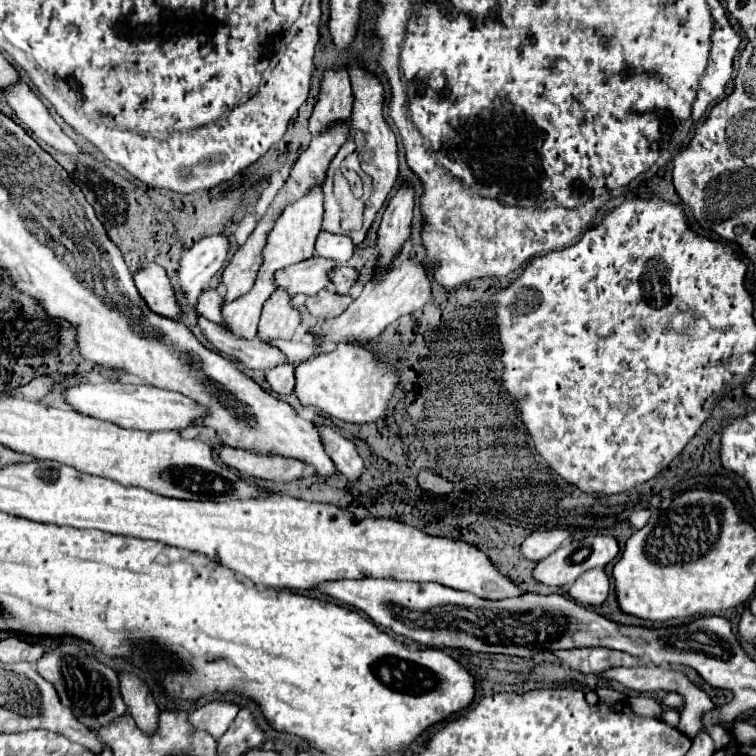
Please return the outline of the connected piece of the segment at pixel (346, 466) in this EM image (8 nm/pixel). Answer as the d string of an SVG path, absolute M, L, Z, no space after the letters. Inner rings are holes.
M315 423L319 435L321 435L321 443L325 447L325 453L333 459L335 467L347 475L347 479L355 481L359 479L361 471L363 471L363 459L359 457L353 441L349 441L347 437L343 437L339 431L335 431L333 427Z

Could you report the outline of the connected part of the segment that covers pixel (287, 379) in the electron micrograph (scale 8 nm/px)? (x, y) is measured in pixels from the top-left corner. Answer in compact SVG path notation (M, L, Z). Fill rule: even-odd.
M283 363L273 367L273 371L267 373L267 381L271 389L279 395L289 395L295 387L295 365L297 363Z

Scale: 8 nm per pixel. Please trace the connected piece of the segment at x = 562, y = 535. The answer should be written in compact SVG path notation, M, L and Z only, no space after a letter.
M551 527L551 529L543 529L543 531L533 531L523 541L521 553L527 559L541 561L547 555L551 555L555 549L559 549L563 543L567 543L569 539L571 539L571 533L565 527Z

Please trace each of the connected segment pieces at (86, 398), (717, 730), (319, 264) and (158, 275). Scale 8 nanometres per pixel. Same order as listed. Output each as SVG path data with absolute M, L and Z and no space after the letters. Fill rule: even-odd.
M103 381L97 385L73 385L65 389L65 399L71 407L81 411L83 415L117 423L119 427L131 429L145 429L145 431L171 431L171 429L187 429L195 427L197 419L207 415L207 407L199 405L197 401L167 389L157 389L149 385L131 385L131 383L113 383Z
M711 727L709 729L709 735L713 737L713 741L715 741L715 747L717 749L721 749L721 747L727 747L731 741L733 741L733 737L729 735L729 731L727 729L723 729L723 727Z
M313 257L293 267L287 267L285 271L279 271L277 285L287 289L289 295L297 295L297 293L317 295L321 289L325 289L331 283L329 271L333 271L333 267L337 267L333 259Z
M149 263L141 271L137 271L133 279L141 297L145 299L147 307L153 313L163 315L167 319L181 321L183 311L181 311L181 305L177 303L171 279L167 277L163 267L159 267L157 263Z

